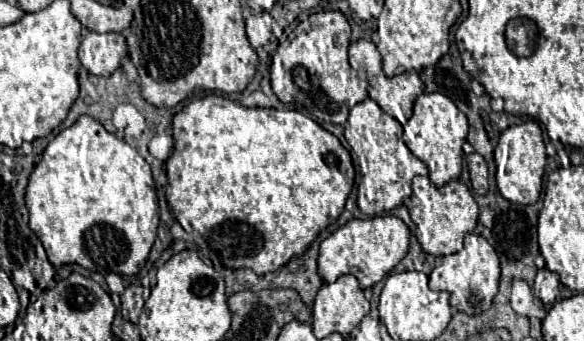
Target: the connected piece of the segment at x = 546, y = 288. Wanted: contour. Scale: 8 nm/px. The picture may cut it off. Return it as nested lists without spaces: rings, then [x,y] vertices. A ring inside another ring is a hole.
[[[547,268],[539,270],[535,276],[535,284],[533,284],[533,294],[543,302],[543,304],[551,304],[557,300],[559,296],[559,276]]]

